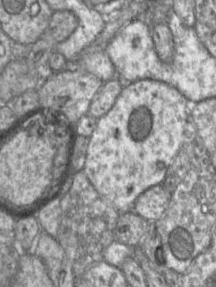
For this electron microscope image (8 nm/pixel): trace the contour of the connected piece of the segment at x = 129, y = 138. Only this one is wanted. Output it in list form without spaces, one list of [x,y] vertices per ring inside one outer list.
[[[141,79],[134,81],[130,84],[126,84],[120,95],[118,96],[114,106],[111,110],[100,117],[97,120],[96,128],[89,137],[89,143],[87,147],[86,160],[84,163],[83,171],[87,176],[88,180],[97,191],[97,193],[110,203],[119,213],[132,211],[133,205],[140,194],[148,190],[149,188],[162,184],[166,178],[166,173],[173,163],[175,157],[181,150],[184,142],[184,130],[186,123],[190,118],[188,118],[187,112],[187,99],[182,93],[180,93],[173,86],[164,83],[162,81],[152,80],[152,79]]]

